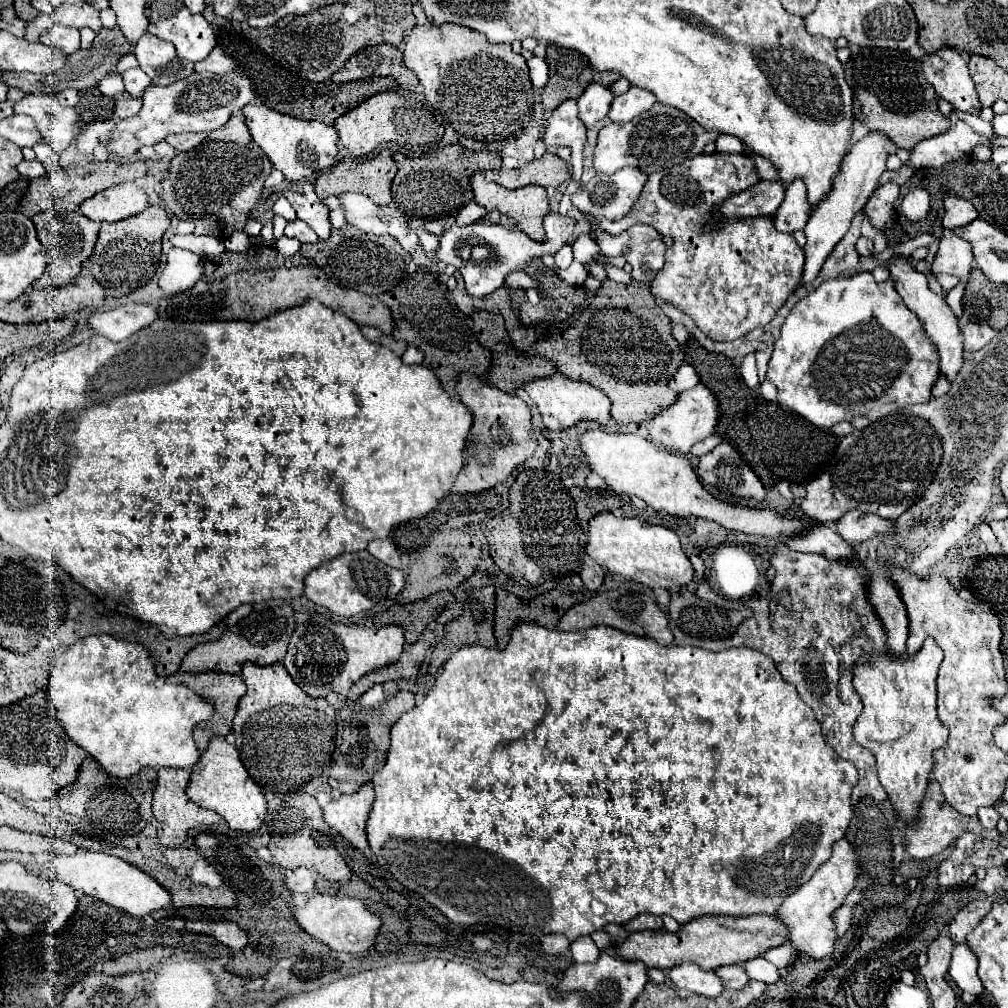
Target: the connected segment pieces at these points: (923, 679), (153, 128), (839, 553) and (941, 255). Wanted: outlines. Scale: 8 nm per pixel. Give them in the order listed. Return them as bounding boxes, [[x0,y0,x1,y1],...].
[[853,639,947,819],[105,71,257,159],[785,521,853,559],[931,229,973,277]]

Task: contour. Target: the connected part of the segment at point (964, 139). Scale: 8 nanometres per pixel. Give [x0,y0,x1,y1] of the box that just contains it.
[908,119,985,167]

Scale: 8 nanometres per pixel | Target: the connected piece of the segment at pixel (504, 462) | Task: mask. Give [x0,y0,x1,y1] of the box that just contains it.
[451,373,537,493]

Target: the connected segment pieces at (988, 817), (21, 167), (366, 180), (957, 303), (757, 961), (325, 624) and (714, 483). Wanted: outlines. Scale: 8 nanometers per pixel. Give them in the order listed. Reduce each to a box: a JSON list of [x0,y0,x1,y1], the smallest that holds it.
[[977,807,999,829],[17,159,45,179],[313,147,397,201],[945,279,967,319],[743,957,779,983],[283,597,405,697],[697,443,765,503]]

